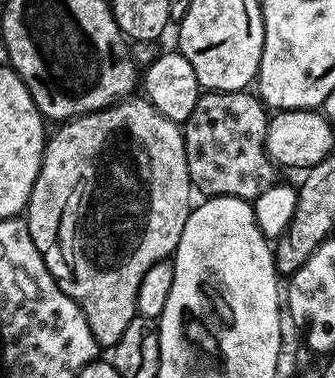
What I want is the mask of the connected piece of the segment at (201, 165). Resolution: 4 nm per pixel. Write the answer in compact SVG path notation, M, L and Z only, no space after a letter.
M204 91L193 106L193 114L183 123L183 141L185 142L185 162L189 166L191 187L200 197L232 196L242 200L254 201L265 190L277 182L277 165L267 152L268 109L258 95L250 91L212 92Z

